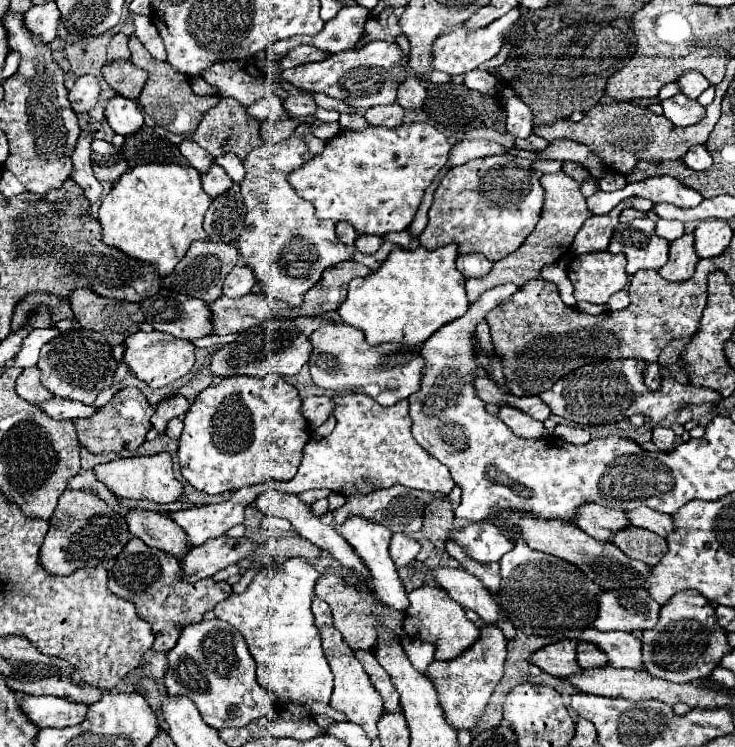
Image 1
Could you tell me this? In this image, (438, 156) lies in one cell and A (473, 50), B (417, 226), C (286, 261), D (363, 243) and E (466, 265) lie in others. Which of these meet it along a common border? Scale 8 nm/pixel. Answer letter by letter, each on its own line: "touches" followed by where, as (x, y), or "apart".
A: apart
B: touches (420, 202)
C: touches (304, 198)
D: touches (371, 233)
E: apart

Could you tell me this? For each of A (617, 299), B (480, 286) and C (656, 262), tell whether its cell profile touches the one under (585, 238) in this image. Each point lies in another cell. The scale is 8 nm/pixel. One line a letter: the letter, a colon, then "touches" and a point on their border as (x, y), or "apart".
A: apart
B: touches (577, 232)
C: touches (611, 235)

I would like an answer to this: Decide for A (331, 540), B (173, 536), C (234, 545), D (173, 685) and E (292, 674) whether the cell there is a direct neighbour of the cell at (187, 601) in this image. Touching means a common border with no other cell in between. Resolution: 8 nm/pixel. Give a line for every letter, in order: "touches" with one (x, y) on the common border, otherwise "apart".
A: apart
B: touches (155, 547)
C: touches (185, 579)
D: touches (181, 633)
E: touches (221, 601)

